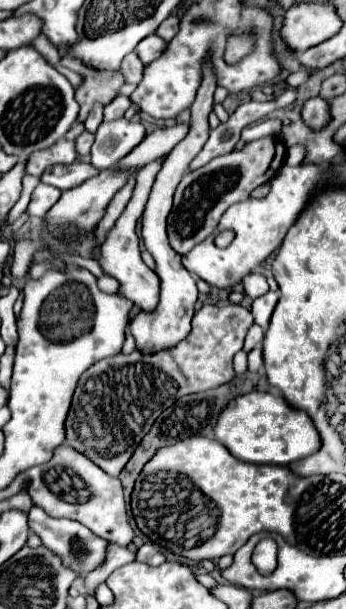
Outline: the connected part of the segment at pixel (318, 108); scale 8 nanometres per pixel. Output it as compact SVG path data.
M312 97L302 107L302 119L312 127L320 129L328 121L328 101L322 97Z

